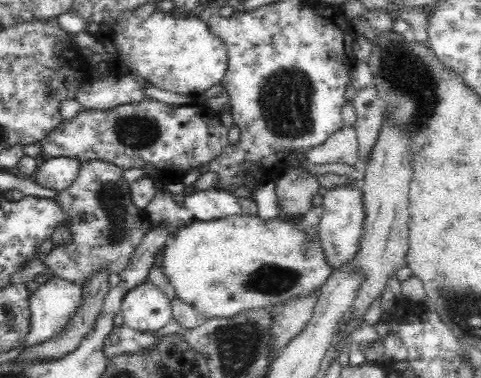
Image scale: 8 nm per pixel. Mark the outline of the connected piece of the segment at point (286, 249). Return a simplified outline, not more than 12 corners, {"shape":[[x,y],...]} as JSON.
{"shape":[[280,217],[192,221],[161,272],[202,321],[273,307],[332,274]]}

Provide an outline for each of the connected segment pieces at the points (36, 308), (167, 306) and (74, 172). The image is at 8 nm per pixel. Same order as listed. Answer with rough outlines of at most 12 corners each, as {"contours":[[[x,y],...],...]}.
{"contours":[[[51,276],[29,298],[14,353],[49,342],[74,318],[82,283]],[[147,281],[124,296],[123,324],[152,333],[171,322],[171,300]],[[70,157],[41,160],[35,181],[62,192],[72,186],[81,162]]]}

